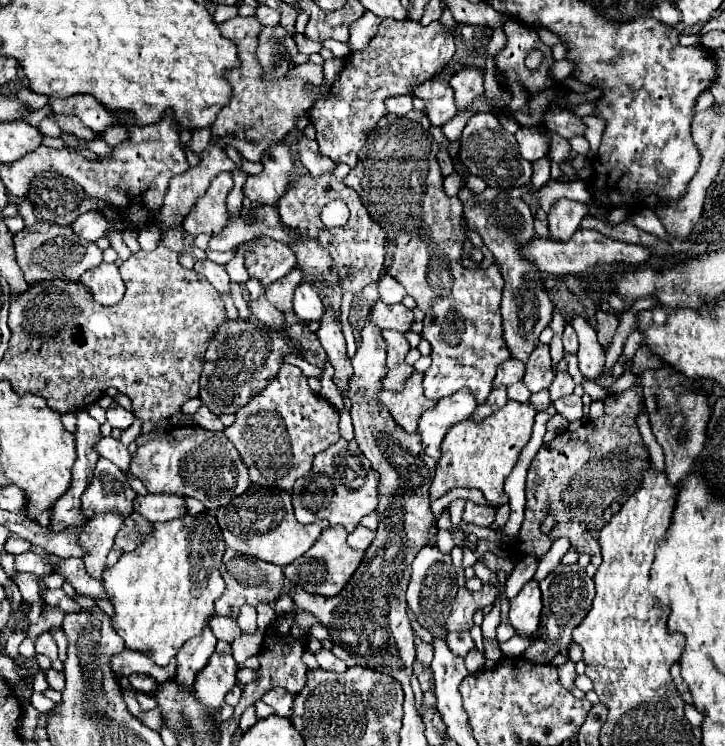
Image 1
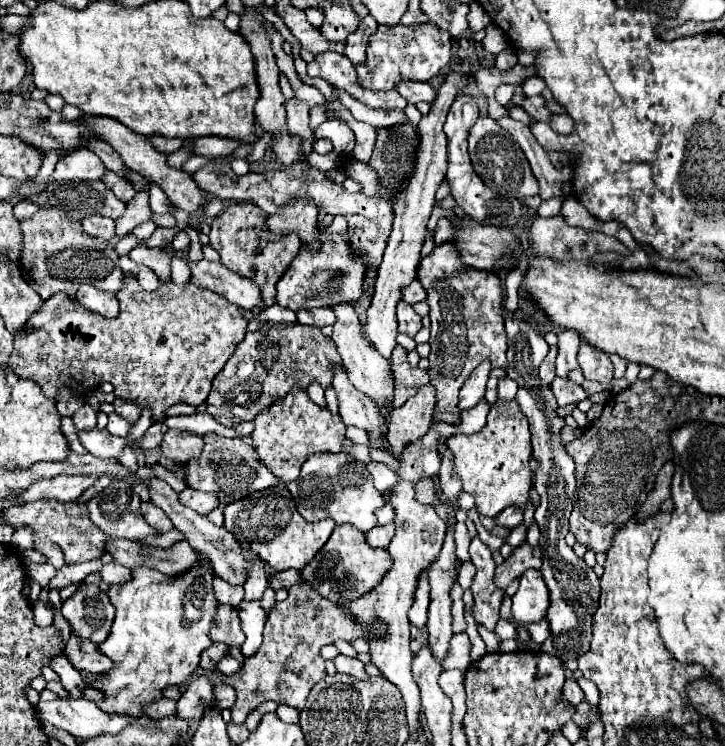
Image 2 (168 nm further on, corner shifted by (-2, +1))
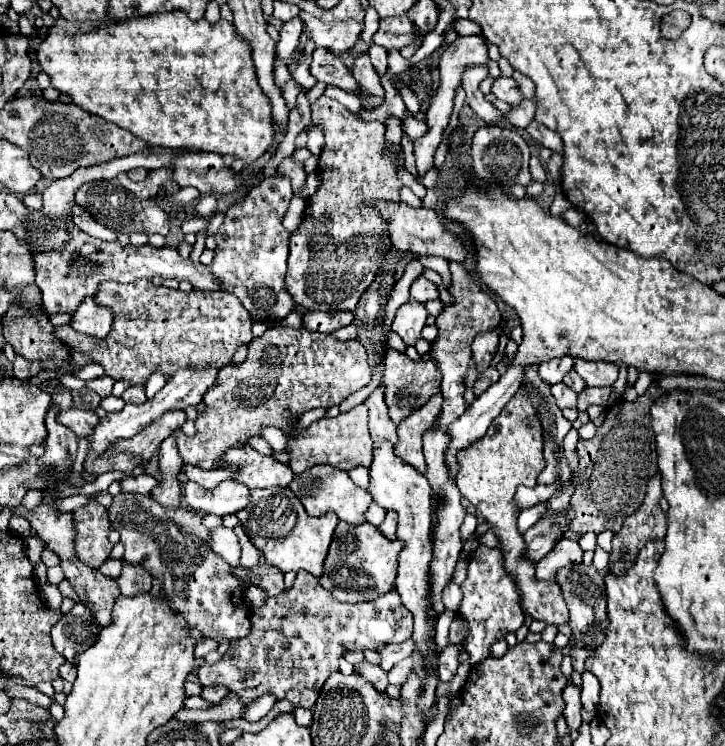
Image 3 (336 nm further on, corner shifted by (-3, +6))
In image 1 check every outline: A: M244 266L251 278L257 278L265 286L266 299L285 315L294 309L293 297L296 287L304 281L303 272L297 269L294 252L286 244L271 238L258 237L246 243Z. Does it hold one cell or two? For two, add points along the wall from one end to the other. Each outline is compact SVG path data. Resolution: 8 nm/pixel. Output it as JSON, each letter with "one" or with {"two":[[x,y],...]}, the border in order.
{"A":{"two":[[295,268],[280,278],[266,287]]}}

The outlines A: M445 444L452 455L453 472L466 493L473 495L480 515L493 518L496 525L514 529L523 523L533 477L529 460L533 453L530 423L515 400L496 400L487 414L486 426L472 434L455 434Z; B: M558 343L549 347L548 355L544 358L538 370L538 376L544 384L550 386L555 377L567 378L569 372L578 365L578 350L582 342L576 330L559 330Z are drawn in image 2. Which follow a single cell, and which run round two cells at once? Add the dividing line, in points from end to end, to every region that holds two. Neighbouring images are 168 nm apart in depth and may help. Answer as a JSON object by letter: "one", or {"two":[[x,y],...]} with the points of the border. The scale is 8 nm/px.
{"A":{"two":[[523,506],[511,504],[492,517]]},"B":{"two":[[557,345],[554,359],[554,370],[557,375]]}}

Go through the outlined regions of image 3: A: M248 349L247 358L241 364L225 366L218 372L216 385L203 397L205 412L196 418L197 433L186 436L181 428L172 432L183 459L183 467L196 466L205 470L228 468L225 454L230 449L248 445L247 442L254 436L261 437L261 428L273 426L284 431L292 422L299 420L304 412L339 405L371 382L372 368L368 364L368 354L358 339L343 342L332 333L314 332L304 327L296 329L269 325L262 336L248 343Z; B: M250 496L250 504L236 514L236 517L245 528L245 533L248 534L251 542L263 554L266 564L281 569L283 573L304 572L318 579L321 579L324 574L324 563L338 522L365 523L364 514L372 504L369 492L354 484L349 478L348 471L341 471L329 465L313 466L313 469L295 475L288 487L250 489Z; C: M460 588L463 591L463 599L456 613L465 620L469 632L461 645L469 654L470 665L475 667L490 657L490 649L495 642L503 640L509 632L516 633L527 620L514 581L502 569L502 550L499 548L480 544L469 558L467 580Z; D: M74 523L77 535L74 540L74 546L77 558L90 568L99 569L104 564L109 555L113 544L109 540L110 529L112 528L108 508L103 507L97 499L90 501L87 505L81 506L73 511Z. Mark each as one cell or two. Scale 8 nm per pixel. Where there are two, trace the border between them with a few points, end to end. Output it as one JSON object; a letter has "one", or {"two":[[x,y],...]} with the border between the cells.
{"A":"one","B":{"two":[[288,486],[309,515],[319,516],[331,510],[339,521]]},"C":"one","D":"one"}

